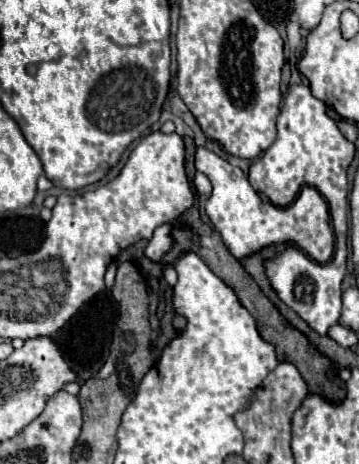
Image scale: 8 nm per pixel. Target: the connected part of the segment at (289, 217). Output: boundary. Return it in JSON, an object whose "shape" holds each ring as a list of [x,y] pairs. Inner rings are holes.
{"shape":[[[197,147],[195,169],[211,179],[213,191],[205,203],[205,213],[211,219],[213,227],[221,233],[221,239],[233,257],[241,259],[267,245],[277,243],[293,243],[311,259],[321,263],[329,261],[329,257],[333,255],[335,237],[329,225],[329,209],[323,197],[313,187],[305,187],[293,205],[281,209],[269,201],[263,201],[253,191],[251,183],[239,167],[233,167],[229,161],[205,147]]]}

